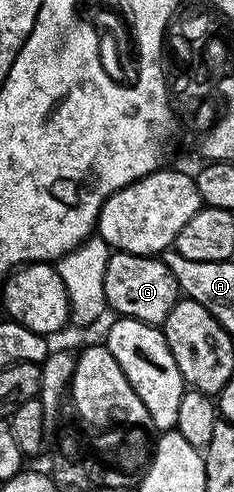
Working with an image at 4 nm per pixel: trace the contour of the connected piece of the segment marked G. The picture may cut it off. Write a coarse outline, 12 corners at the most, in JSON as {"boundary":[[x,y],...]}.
{"boundary":[[113,252],[107,308],[160,327],[181,297],[159,256]]}

